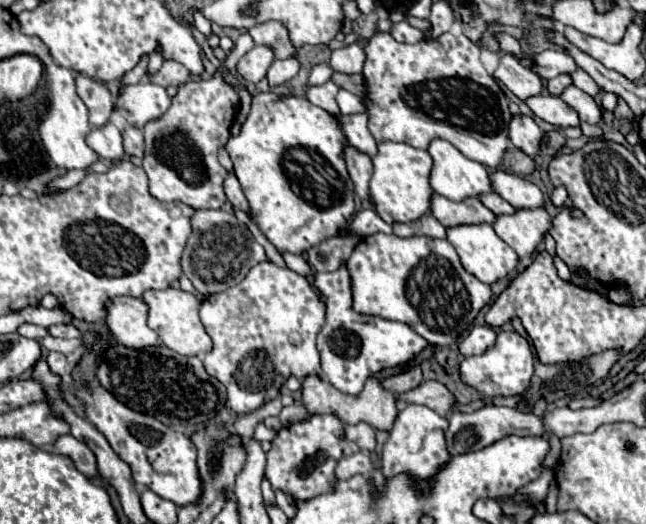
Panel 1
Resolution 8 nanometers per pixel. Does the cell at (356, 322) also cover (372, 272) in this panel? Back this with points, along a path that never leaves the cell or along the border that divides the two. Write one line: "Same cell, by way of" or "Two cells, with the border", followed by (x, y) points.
Two cells, with the border (346, 264), (348, 272), (351, 274), (353, 309), (356, 312), (407, 323), (413, 331), (416, 331), (423, 339), (426, 339), (428, 344)

